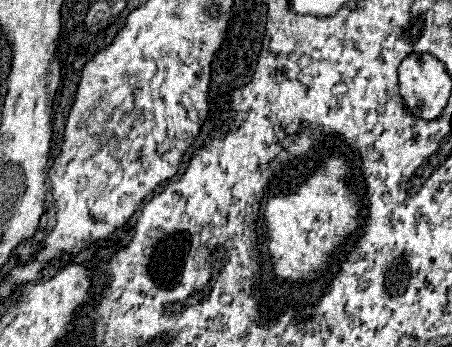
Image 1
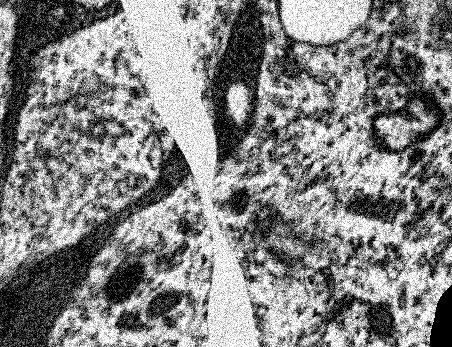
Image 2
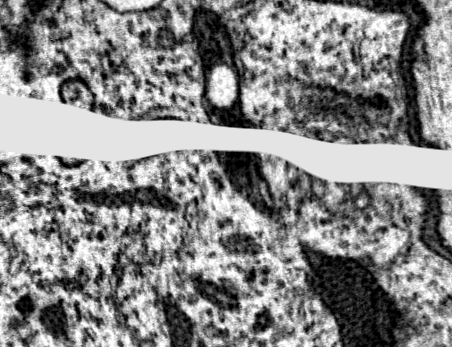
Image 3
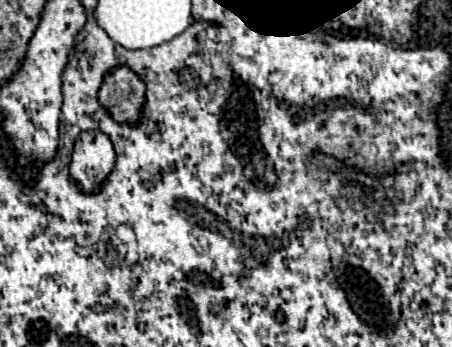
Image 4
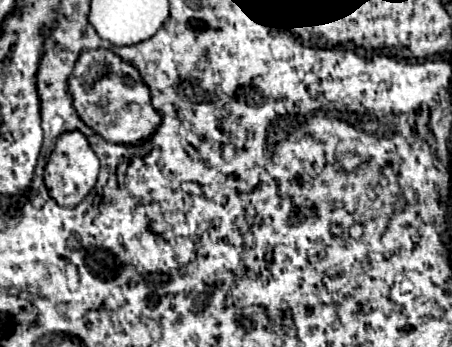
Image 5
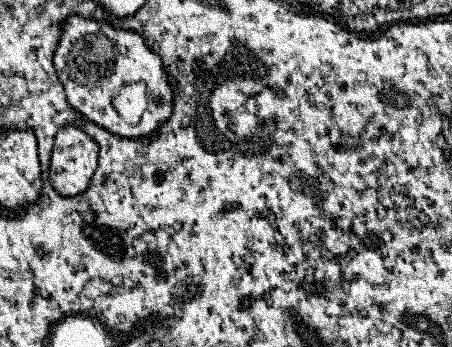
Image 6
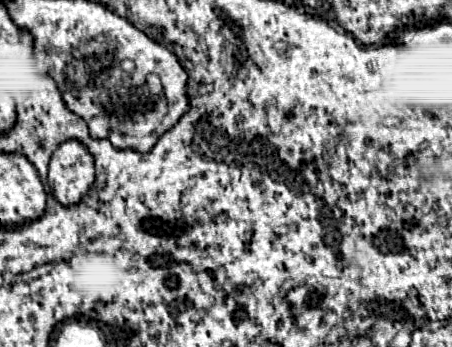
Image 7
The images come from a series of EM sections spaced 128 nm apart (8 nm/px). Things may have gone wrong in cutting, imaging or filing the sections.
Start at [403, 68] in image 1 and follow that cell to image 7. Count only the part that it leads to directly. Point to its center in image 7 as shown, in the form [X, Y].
[72, 169]

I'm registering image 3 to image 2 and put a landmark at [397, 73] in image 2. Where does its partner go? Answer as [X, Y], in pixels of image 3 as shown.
[61, 30]

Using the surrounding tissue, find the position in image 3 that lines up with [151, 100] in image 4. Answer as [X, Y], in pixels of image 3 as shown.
[136, 60]

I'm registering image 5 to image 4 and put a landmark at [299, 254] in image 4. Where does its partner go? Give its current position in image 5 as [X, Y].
[277, 260]

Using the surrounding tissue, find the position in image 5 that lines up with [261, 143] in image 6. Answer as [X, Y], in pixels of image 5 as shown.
[259, 172]

